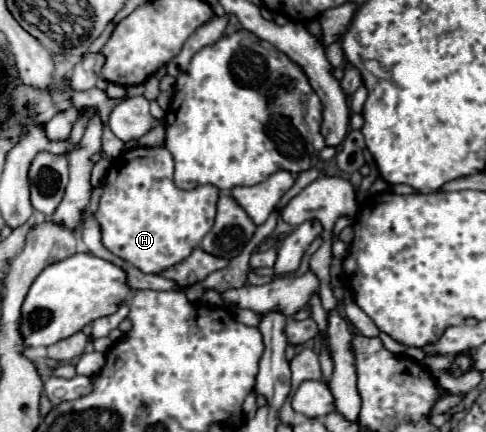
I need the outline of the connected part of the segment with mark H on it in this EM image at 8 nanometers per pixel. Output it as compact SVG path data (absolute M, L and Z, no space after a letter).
M164 146L126 150L114 160L100 208L94 214L102 230L104 248L148 274L158 274L184 260L200 246L216 216L218 188L206 184L194 190L178 190L172 182L172 172L172 154Z

